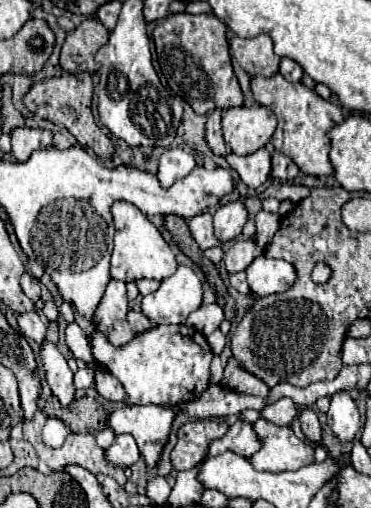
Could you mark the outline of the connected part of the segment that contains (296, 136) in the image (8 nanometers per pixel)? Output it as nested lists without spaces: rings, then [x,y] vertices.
[[[276,74],[272,78],[256,76],[252,78],[252,92],[254,100],[266,108],[270,108],[278,118],[278,128],[272,134],[272,146],[276,152],[282,152],[284,156],[290,156],[294,164],[310,176],[330,176],[334,172],[328,152],[330,152],[330,138],[328,130],[336,124],[344,122],[342,108],[336,106],[330,100],[320,98],[314,90],[306,88],[302,82],[292,84],[284,76]]]

